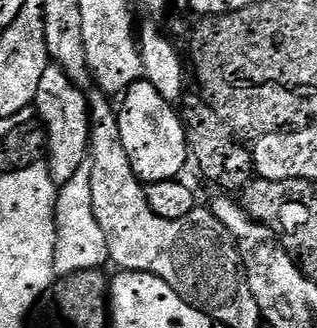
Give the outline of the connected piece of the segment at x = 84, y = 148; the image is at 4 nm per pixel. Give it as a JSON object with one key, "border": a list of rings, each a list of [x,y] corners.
{"border":[[[47,65],[45,73],[41,76],[41,84],[37,84],[37,96],[33,105],[37,111],[38,121],[42,122],[47,128],[45,165],[51,171],[51,178],[56,184],[73,180],[73,176],[77,176],[77,172],[84,169],[85,163],[88,161],[91,145],[91,115],[87,109],[87,99],[84,91],[79,90],[73,84],[73,80],[69,80],[69,76],[65,76],[65,72],[60,66]]]}

